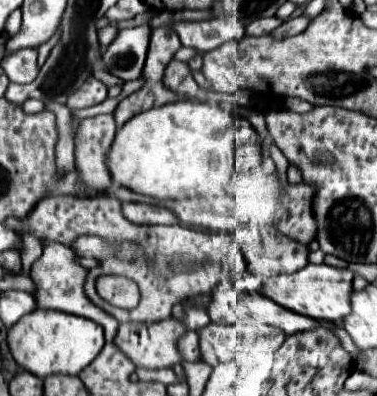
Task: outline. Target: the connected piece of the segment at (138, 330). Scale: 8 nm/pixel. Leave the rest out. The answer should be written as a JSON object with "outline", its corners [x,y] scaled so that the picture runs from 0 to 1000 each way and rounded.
{"outline":[[[462,803],[424,813],[340,813],[318,818],[302,869],[366,929],[440,929],[446,914],[483,914],[467,859],[493,828]]]}

